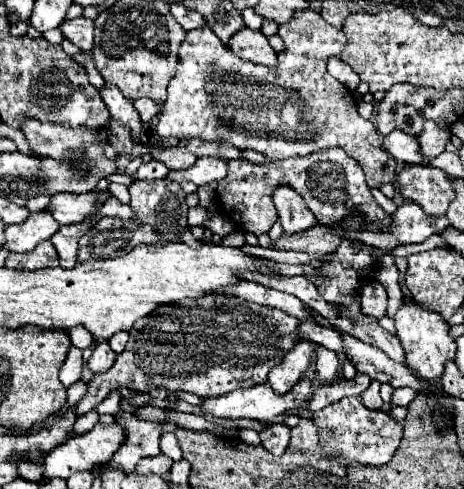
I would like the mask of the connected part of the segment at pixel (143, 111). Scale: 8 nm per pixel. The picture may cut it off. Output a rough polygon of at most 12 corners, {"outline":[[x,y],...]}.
{"outline":[[147,98],[133,100],[141,122],[161,112],[161,102]]}

